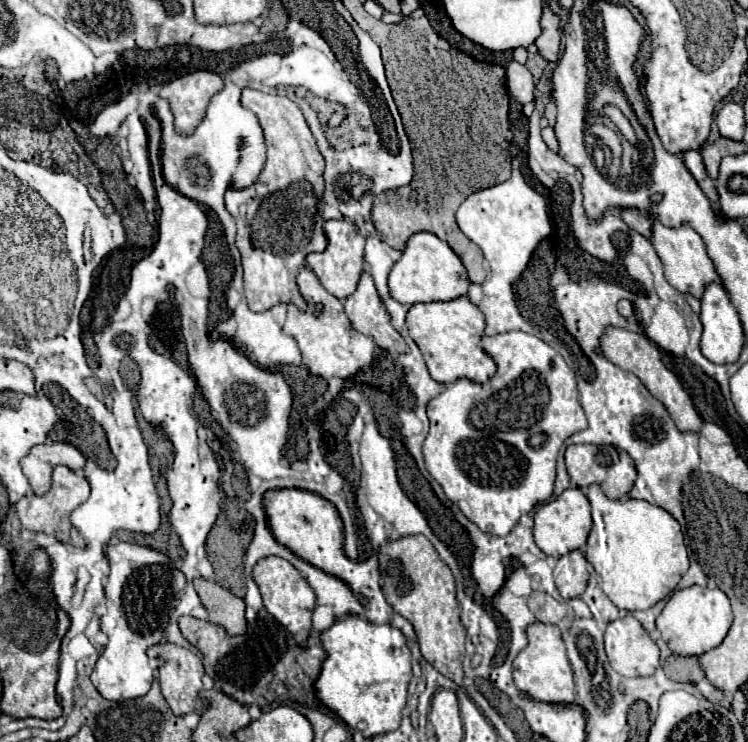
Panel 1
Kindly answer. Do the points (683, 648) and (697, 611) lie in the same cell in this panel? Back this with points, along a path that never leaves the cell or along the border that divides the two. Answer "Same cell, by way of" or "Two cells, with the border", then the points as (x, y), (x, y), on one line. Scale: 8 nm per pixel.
Same cell, by way of (687, 645)

